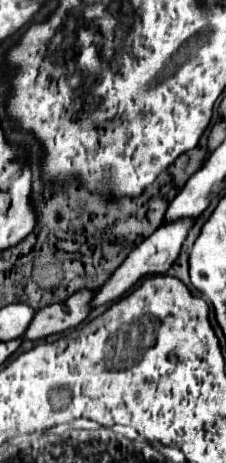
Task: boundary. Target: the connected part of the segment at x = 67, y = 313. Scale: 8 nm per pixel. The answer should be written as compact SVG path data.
M80 291L62 303L54 303L36 311L34 321L30 321L30 329L26 329L26 335L22 335L22 339L36 341L80 325L88 317L88 301L92 295L92 291Z

